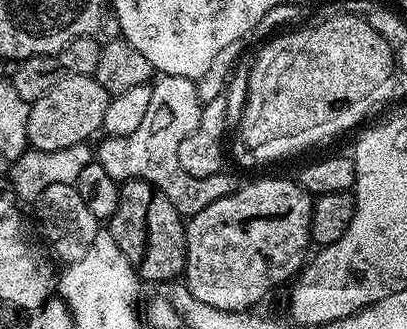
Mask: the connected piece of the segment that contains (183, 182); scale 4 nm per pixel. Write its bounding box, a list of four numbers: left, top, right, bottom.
[97,74,237,216]

